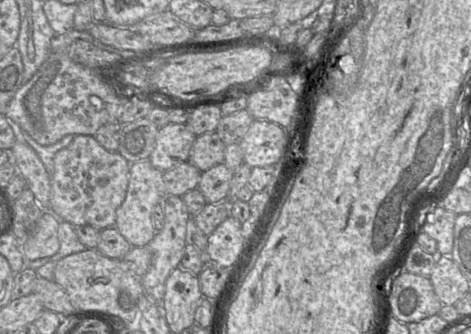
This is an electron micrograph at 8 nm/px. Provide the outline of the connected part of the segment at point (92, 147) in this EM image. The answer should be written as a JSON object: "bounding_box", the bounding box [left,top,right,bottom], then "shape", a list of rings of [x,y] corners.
{"bounding_box":[44,135,130,230],"shape":[[[76,135],[73,139],[73,141],[65,148],[59,150],[55,156],[54,156],[54,169],[53,173],[51,176],[51,185],[50,185],[50,199],[49,199],[49,209],[44,209],[44,210],[49,210],[51,211],[60,221],[66,221],[72,224],[73,226],[84,226],[84,225],[90,225],[92,227],[95,227],[99,230],[103,230],[108,227],[114,227],[115,226],[115,221],[116,221],[116,211],[120,207],[120,205],[123,203],[126,197],[127,193],[127,188],[128,188],[128,183],[129,183],[129,174],[130,174],[130,163],[118,152],[118,151],[108,151],[106,150],[96,139],[94,136],[91,135]]]}

